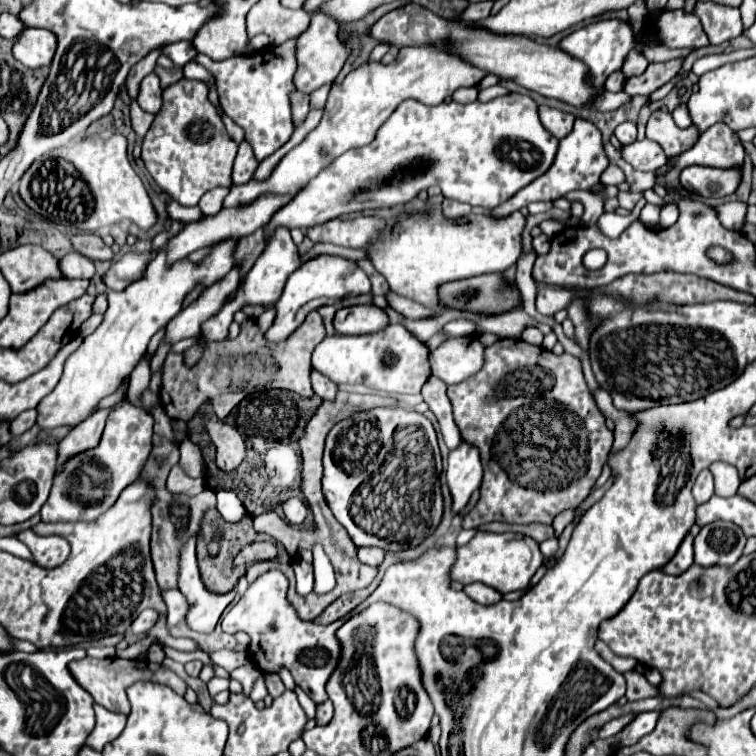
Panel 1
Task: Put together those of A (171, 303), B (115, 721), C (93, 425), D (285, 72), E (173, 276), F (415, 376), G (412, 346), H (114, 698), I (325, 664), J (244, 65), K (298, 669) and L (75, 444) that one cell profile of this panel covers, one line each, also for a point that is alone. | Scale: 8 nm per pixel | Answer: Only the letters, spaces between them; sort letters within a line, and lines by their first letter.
A E
B
C L
D J
F G
H
I K

